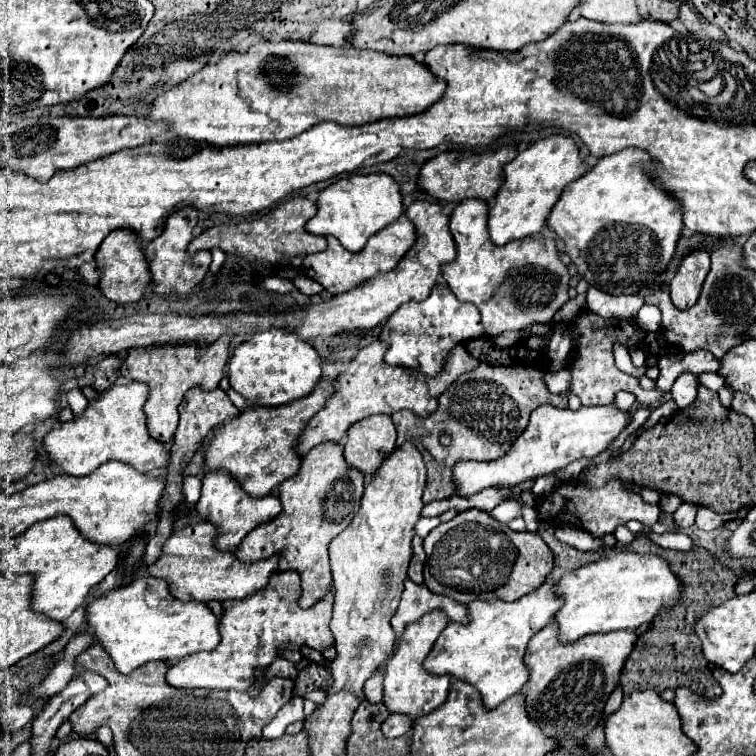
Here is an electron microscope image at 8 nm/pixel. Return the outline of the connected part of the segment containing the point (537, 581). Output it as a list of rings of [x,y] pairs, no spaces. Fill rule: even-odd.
[[[504,526],[504,536],[516,544],[516,560],[512,560],[508,580],[504,580],[496,592],[488,592],[488,596],[514,602],[544,584],[546,576],[554,568],[554,552],[538,532],[514,532]]]

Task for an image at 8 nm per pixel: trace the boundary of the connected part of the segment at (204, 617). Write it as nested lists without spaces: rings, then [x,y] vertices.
[[[150,576],[88,602],[86,620],[94,642],[106,650],[120,674],[128,674],[152,660],[170,664],[202,650],[214,650],[220,640],[218,618],[204,602],[180,602],[170,596],[164,580]]]

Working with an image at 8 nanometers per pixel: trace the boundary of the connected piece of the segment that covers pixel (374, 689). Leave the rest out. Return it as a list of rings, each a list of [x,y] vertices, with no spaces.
[[[385,667],[380,668],[380,670],[378,670],[378,672],[376,672],[376,674],[372,676],[364,686],[366,698],[372,704],[377,704],[382,701],[384,672]]]

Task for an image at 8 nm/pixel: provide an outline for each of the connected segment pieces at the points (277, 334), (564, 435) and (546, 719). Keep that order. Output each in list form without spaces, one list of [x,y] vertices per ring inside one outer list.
[[[278,328],[256,332],[256,336],[234,350],[232,360],[228,362],[228,380],[250,404],[282,406],[296,398],[304,398],[314,390],[320,382],[320,364],[322,360],[310,344],[296,340],[296,336],[288,336],[288,332],[280,332]]]
[[[616,404],[608,406],[582,406],[576,412],[566,408],[558,410],[552,406],[540,406],[530,416],[528,428],[512,444],[510,452],[492,462],[460,462],[454,468],[458,496],[470,496],[488,486],[516,486],[528,478],[540,478],[556,472],[580,458],[594,458],[604,452],[612,440],[632,420],[630,412],[622,412]]]
[[[554,626],[542,628],[530,638],[524,654],[524,664],[530,672],[524,686],[528,718],[538,724],[542,732],[546,726],[554,726],[564,720],[564,724],[572,728],[572,740],[584,742],[584,736],[598,726],[604,714],[604,704],[618,684],[620,670],[628,652],[632,652],[634,642],[634,632],[620,630],[608,634],[588,634],[572,644],[560,644],[556,640]]]

